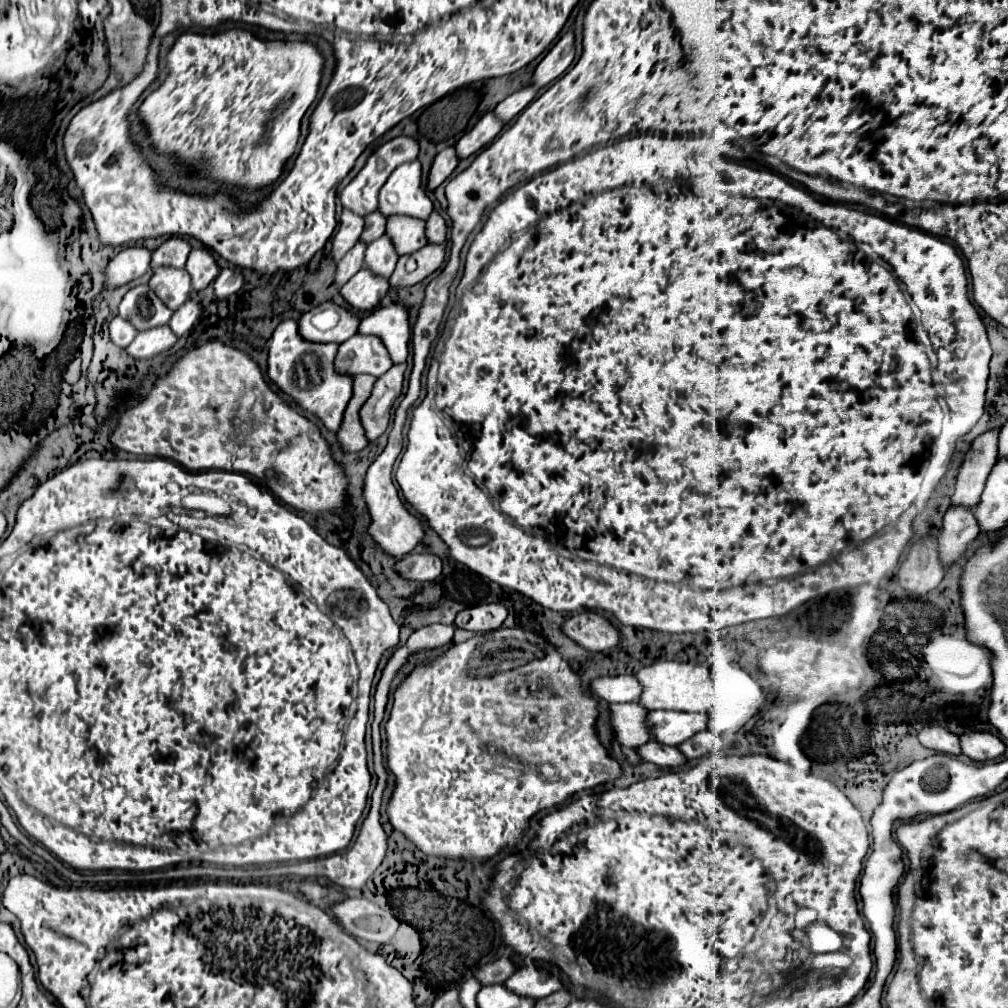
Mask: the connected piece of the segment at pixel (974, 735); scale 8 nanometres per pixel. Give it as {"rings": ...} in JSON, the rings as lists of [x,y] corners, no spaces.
{"rings":[[[970,732],[960,736],[960,744],[962,744],[962,752],[976,762],[986,762],[986,760],[994,760],[998,756],[1004,754],[1006,746],[1000,738],[988,734],[988,732]]]}

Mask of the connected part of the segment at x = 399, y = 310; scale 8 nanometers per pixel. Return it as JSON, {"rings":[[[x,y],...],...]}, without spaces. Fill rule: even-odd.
{"rings":[[[390,304],[364,316],[358,324],[358,334],[378,336],[382,344],[386,344],[386,350],[390,352],[392,364],[406,362],[410,322],[408,322],[408,310],[402,304]]]}

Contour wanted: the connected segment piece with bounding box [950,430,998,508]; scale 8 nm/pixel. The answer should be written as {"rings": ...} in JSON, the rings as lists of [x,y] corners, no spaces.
{"rings":[[[990,430],[972,442],[972,448],[968,450],[966,460],[960,468],[956,492],[952,496],[950,506],[962,508],[978,506],[978,500],[984,492],[986,476],[990,474],[990,468],[996,464],[996,456],[998,456],[998,430]]]}

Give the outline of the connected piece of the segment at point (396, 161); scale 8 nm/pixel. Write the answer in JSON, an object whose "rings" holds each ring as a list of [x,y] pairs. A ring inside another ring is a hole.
{"rings":[[[398,136],[386,144],[382,144],[380,148],[376,148],[372,152],[372,156],[366,160],[364,168],[350,180],[350,184],[340,192],[340,202],[344,210],[352,210],[358,212],[358,216],[366,216],[370,212],[374,212],[378,208],[378,192],[382,188],[382,184],[386,182],[386,176],[390,176],[390,172],[394,168],[398,168],[404,162],[412,162],[418,156],[418,142],[410,136]]]}

